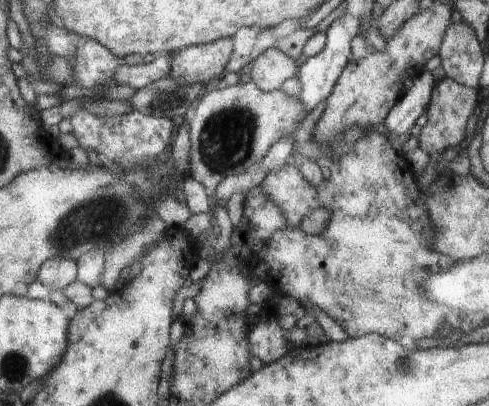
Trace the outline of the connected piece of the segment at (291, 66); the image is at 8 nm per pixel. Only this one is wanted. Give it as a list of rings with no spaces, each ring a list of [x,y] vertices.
[[[265,50],[247,68],[252,82],[263,91],[277,91],[288,78],[297,74],[299,64],[296,64],[281,50]]]

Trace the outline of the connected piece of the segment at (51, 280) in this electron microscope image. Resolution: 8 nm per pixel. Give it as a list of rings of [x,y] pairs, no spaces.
[[[62,257],[48,259],[39,268],[38,279],[50,290],[60,291],[77,280],[77,264]]]

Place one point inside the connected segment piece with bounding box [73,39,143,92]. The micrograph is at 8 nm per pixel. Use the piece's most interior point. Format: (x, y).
(94, 66)

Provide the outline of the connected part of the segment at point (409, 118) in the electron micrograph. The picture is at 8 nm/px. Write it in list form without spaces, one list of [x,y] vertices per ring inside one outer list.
[[[424,70],[413,80],[411,89],[404,88],[402,96],[390,109],[384,122],[387,132],[395,140],[397,136],[408,134],[414,128],[416,119],[424,114],[430,102],[435,84],[432,73]]]

